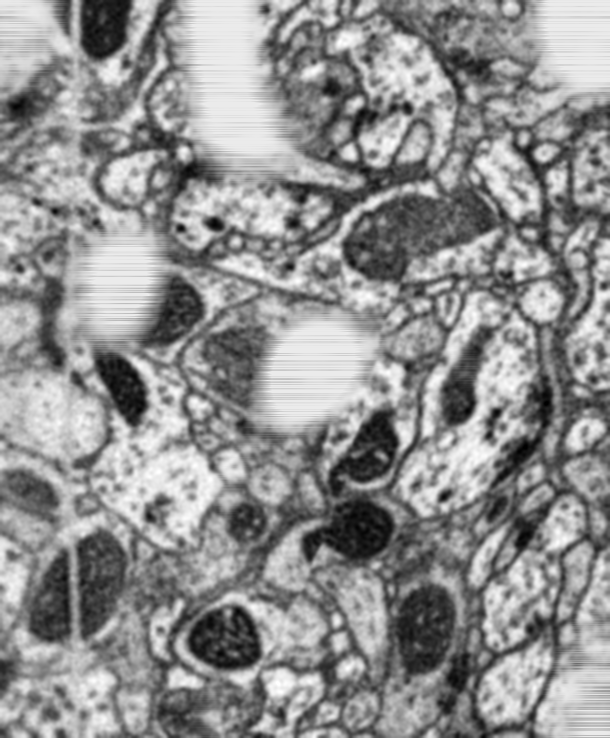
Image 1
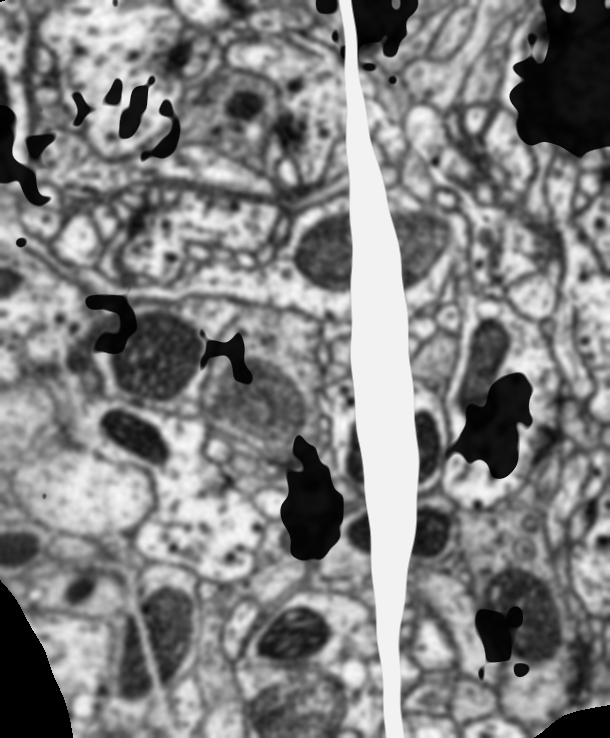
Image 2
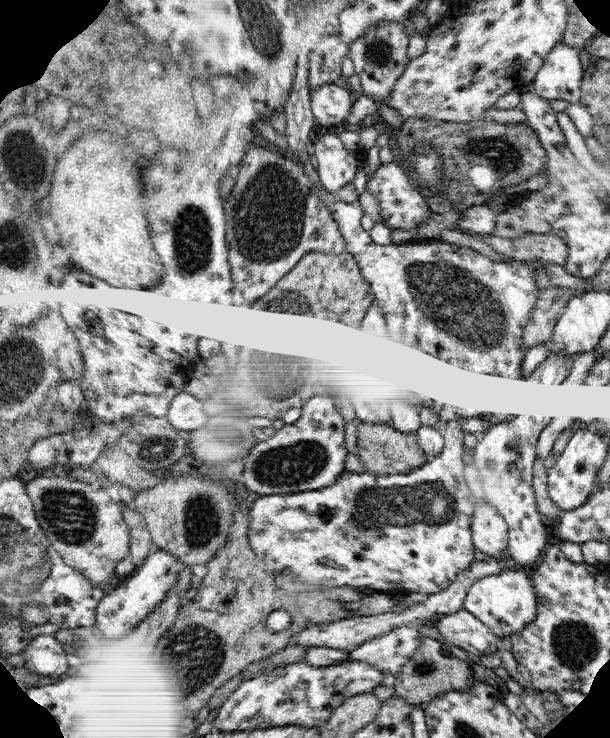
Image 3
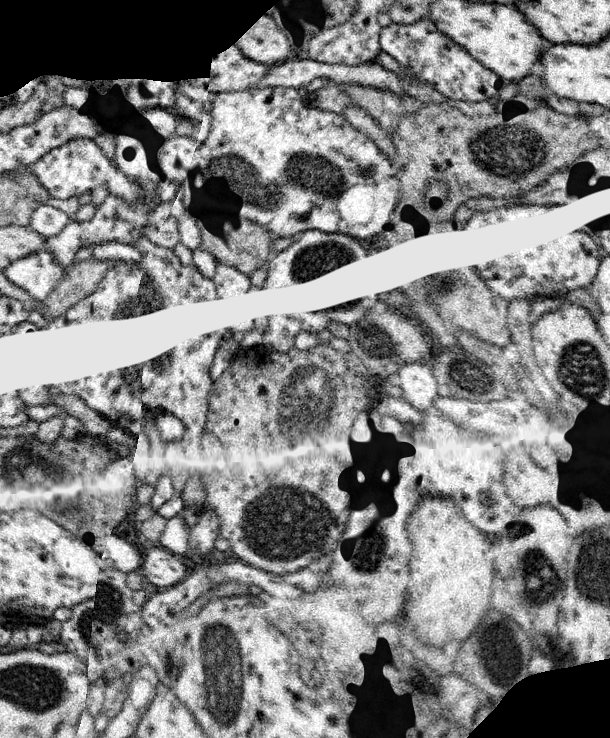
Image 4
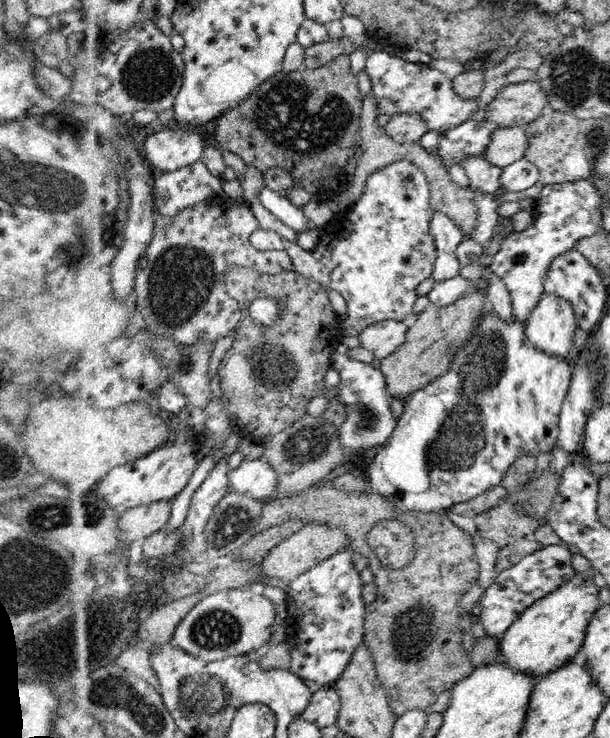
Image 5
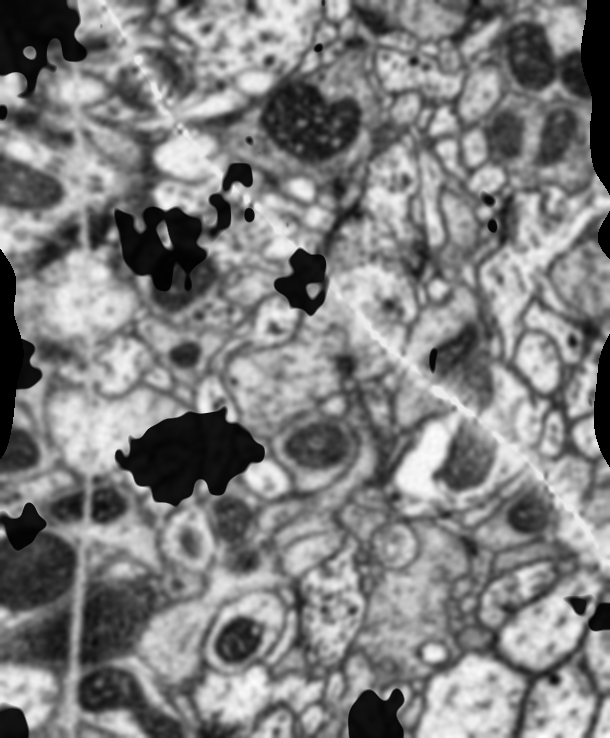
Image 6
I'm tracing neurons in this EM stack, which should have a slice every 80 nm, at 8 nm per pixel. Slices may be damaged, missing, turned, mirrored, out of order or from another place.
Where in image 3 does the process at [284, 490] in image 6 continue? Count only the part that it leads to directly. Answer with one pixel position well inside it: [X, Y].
[187, 415]

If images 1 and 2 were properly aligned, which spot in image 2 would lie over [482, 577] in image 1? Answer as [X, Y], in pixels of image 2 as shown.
[562, 558]

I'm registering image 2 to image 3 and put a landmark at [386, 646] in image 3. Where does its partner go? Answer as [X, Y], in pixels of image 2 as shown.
[596, 464]

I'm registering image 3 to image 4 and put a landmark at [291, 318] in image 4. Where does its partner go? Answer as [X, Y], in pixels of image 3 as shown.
[320, 427]

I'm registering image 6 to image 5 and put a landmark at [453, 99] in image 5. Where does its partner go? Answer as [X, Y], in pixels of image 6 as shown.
[437, 84]

